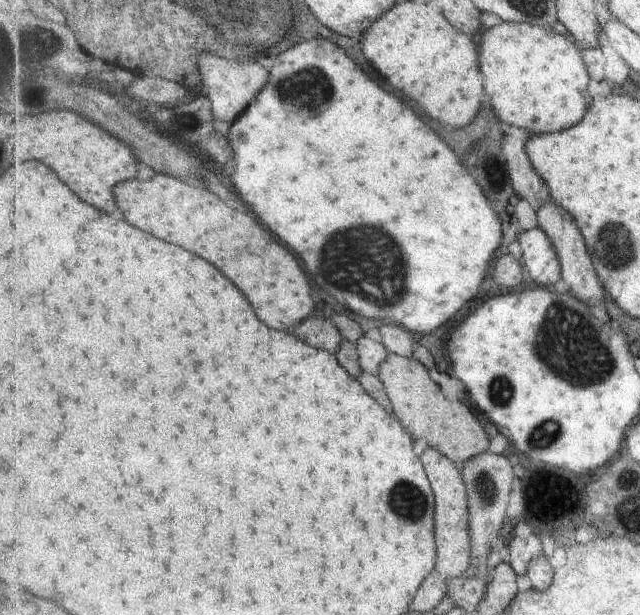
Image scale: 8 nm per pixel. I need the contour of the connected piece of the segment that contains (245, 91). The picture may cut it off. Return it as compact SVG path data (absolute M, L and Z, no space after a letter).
M206 52L197 60L200 71L199 90L197 93L206 96L213 103L213 113L217 120L234 122L244 112L253 98L267 85L269 81L269 67L253 59L227 59L220 55Z

